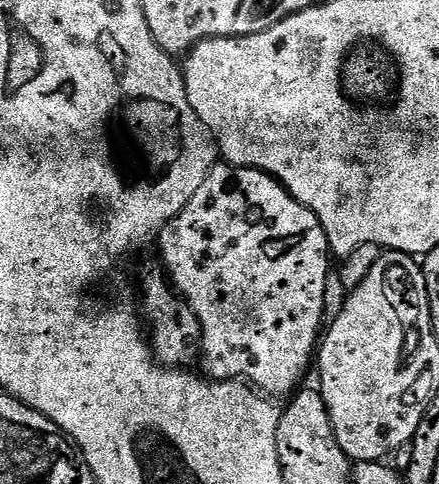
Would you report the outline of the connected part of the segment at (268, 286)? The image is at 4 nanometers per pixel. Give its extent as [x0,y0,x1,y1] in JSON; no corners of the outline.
[160,163,331,395]

